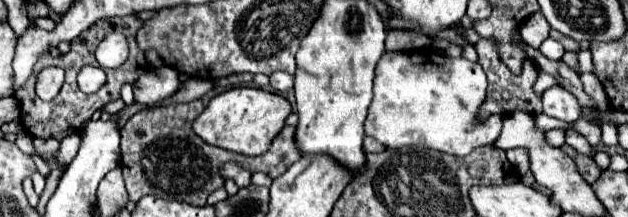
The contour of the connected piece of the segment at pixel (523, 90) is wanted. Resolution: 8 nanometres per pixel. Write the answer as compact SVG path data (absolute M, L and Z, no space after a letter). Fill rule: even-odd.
M478 40L474 48L478 52L478 64L488 74L488 98L486 98L486 104L482 106L484 118L490 114L506 114L506 112L512 112L514 108L522 108L524 112L530 112L530 114L542 112L542 96L534 92L534 82L538 78L538 68L534 62L526 60L526 64L522 66L522 76L514 76L498 60L498 52L494 52L494 44L490 44L490 40Z

